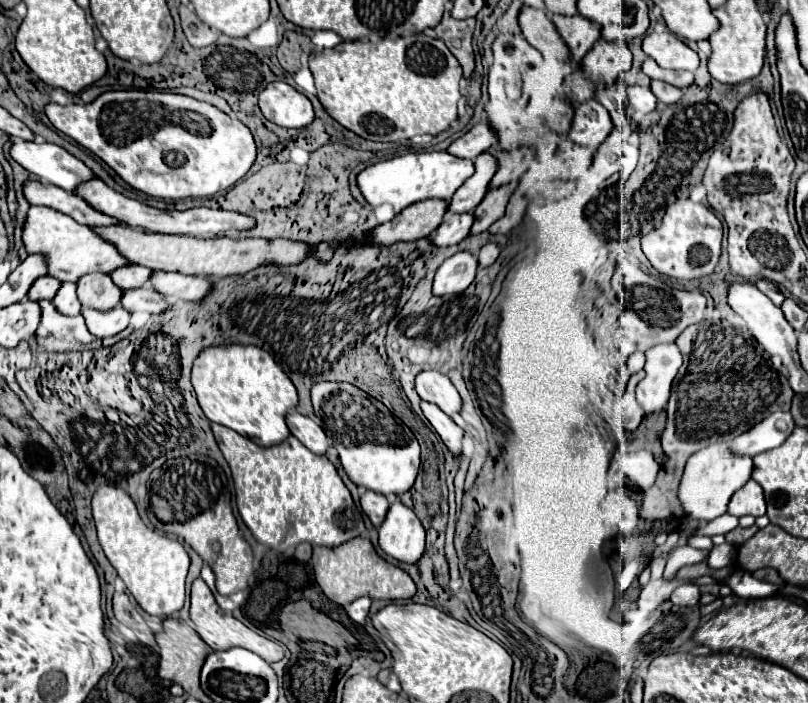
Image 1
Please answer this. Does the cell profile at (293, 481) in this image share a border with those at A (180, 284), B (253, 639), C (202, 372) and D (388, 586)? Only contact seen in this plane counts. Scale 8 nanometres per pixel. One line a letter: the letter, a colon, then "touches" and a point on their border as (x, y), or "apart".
A: apart
B: apart
C: touches (248, 437)
D: touches (341, 544)

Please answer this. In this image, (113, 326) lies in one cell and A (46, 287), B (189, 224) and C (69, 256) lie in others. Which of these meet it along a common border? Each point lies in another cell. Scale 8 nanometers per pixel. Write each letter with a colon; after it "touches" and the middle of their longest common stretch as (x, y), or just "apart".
A: apart
B: apart
C: apart

